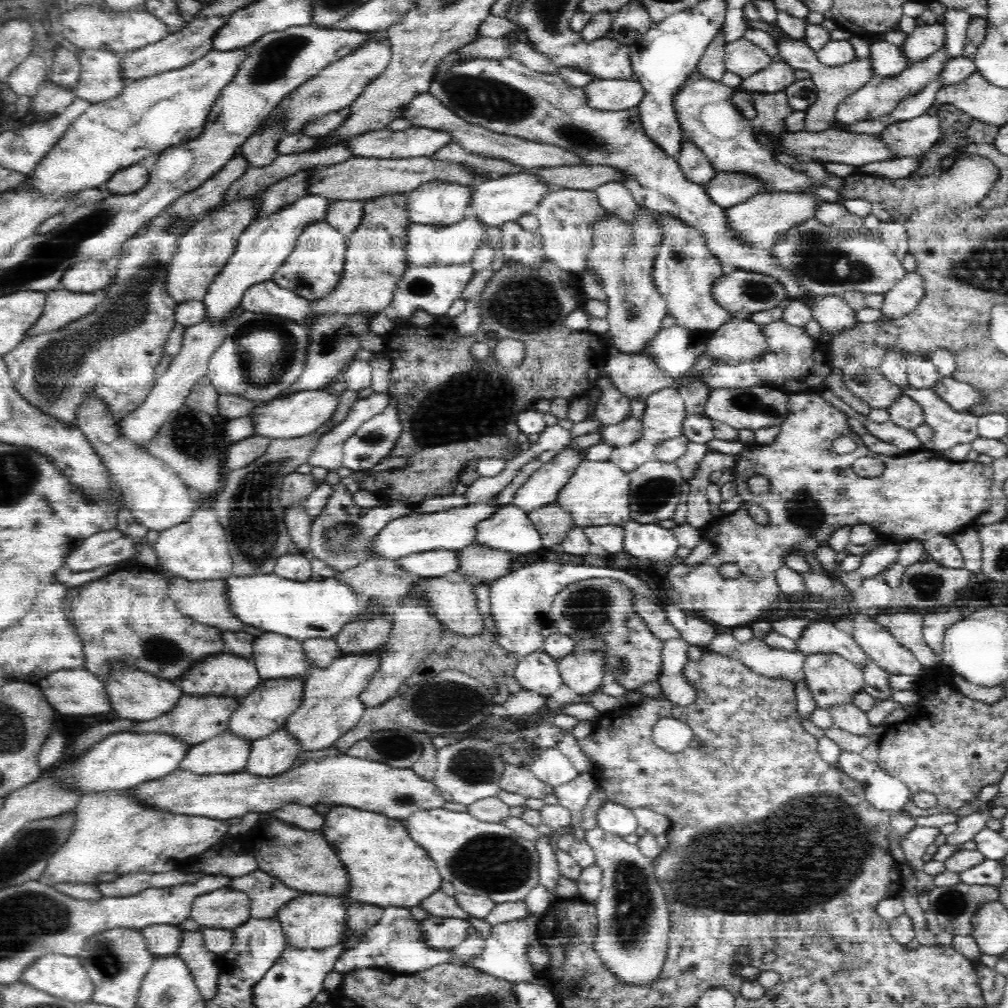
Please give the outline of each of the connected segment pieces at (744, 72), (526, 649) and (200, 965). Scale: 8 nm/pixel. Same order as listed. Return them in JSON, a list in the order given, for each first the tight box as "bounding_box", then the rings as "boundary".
[{"bounding_box":[726,37,771,79],"boundary":[[[744,37],[726,43],[726,68],[741,78],[746,79],[754,72],[760,72],[770,66],[771,63],[771,56],[767,50],[762,50],[762,47],[756,46],[754,42]]]},{"bounding_box":[490,561,659,657],"boundary":[[[556,561],[534,562],[528,566],[510,571],[506,576],[497,578],[490,583],[490,616],[494,619],[494,629],[498,633],[498,643],[508,652],[517,653],[523,657],[531,652],[541,650],[543,640],[540,630],[548,621],[552,602],[558,592],[571,582],[589,578],[614,578],[633,590],[635,594],[642,594],[654,602],[659,602],[654,590],[647,583],[636,576],[608,566],[592,566],[586,562],[570,562],[561,564]]]},{"bounding_box":[177,932,220,1000],"boundary":[[[182,932],[177,954],[190,969],[204,1000],[214,997],[220,974],[218,956],[205,947],[201,932]]]}]

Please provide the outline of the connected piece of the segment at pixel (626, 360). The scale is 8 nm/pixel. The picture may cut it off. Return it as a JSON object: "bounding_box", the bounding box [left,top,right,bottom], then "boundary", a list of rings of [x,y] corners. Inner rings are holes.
{"bounding_box":[604,352,675,398],"boundary":[[[613,352],[604,368],[612,385],[628,397],[646,398],[654,392],[675,386],[674,378],[654,365],[650,355],[622,355]]]}

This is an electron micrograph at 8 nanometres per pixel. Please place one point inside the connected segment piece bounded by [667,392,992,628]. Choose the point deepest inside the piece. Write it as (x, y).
(813, 492)

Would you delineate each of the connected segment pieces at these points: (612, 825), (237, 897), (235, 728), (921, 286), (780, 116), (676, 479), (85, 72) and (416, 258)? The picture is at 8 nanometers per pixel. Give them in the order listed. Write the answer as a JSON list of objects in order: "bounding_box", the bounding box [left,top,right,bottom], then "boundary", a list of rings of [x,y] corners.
[{"bounding_box":[597,801,639,838],"boundary":[[[607,801],[599,809],[597,824],[607,834],[622,838],[633,834],[639,826],[633,810],[614,801]]]},{"bounding_box":[191,886,250,929],"boundary":[[[232,886],[198,895],[191,906],[191,918],[200,927],[236,929],[250,919],[249,896]]]},{"bounding_box":[229,677,306,740],"boundary":[[[279,677],[276,679],[261,680],[246,698],[241,700],[239,707],[230,715],[229,730],[237,736],[249,737],[250,740],[268,736],[275,730],[282,729],[290,715],[293,715],[301,706],[304,698],[306,679],[298,677]]]},{"bounding_box":[879,270,926,319],"boundary":[[[914,270],[906,273],[892,290],[883,294],[884,302],[879,310],[884,314],[884,319],[900,319],[912,313],[926,298],[925,294],[925,282]]]},{"bounding_box":[750,92,794,136],"boundary":[[[750,92],[754,96],[754,105],[758,116],[751,124],[755,132],[769,132],[780,136],[785,132],[785,118],[794,111],[789,105],[786,93]]]},{"bounding_box":[629,460,686,524],"boundary":[[[660,460],[646,462],[643,466],[636,470],[629,471],[629,507],[632,521],[652,524],[658,523],[660,520],[670,520],[676,510],[676,505],[680,503],[682,488],[686,485],[681,470],[676,463],[662,463]]]},{"bounding_box":[75,48,122,105],"boundary":[[[86,48],[78,54],[80,80],[75,96],[91,105],[116,97],[122,90],[119,54],[105,48]]]},{"bounding_box":[403,217,488,266],"boundary":[[[475,217],[462,219],[461,222],[449,225],[430,225],[409,222],[405,233],[403,258],[409,266],[426,266],[432,264],[466,264],[474,258],[478,246],[488,239],[486,229]]]}]

